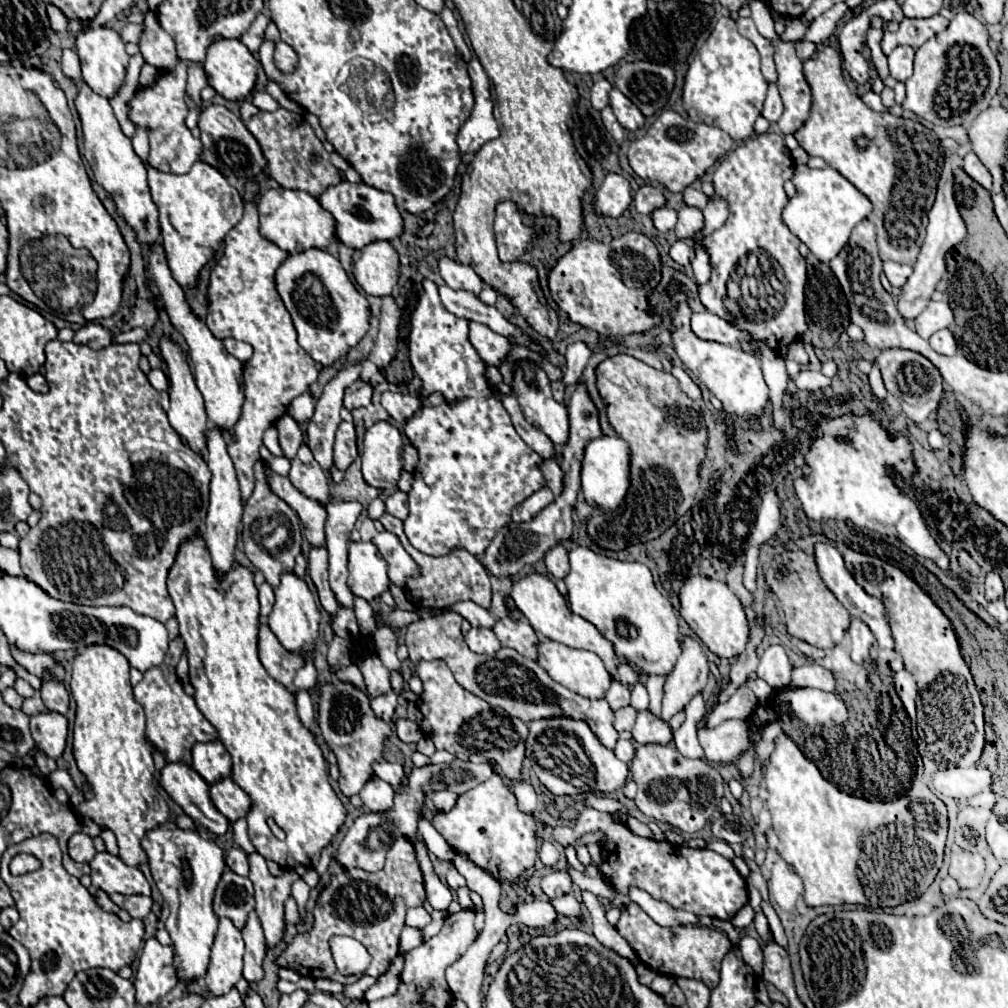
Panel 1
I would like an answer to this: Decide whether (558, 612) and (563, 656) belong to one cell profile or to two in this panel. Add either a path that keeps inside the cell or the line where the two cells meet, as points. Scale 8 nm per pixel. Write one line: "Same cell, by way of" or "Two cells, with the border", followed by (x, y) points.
Two cells, with the border (539, 638), (547, 637), (552, 639), (552, 641), (558, 641), (558, 643), (563, 643), (574, 649), (592, 651), (603, 662)

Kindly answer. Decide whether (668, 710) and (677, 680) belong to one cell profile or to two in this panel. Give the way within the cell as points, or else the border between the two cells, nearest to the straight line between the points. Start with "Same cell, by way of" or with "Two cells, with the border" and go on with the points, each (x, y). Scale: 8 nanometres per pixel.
Same cell, by way of (674, 695)

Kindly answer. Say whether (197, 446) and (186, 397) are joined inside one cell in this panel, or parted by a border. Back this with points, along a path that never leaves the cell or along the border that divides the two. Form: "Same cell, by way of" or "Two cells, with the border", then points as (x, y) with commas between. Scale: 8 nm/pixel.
Same cell, by way of (182, 418)

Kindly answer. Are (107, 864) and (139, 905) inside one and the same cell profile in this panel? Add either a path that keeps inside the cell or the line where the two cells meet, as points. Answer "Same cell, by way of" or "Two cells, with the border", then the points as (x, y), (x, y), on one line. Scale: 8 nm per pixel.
Two cells, with the border (109, 894), (121, 893), (122, 895), (127, 896), (151, 896)

